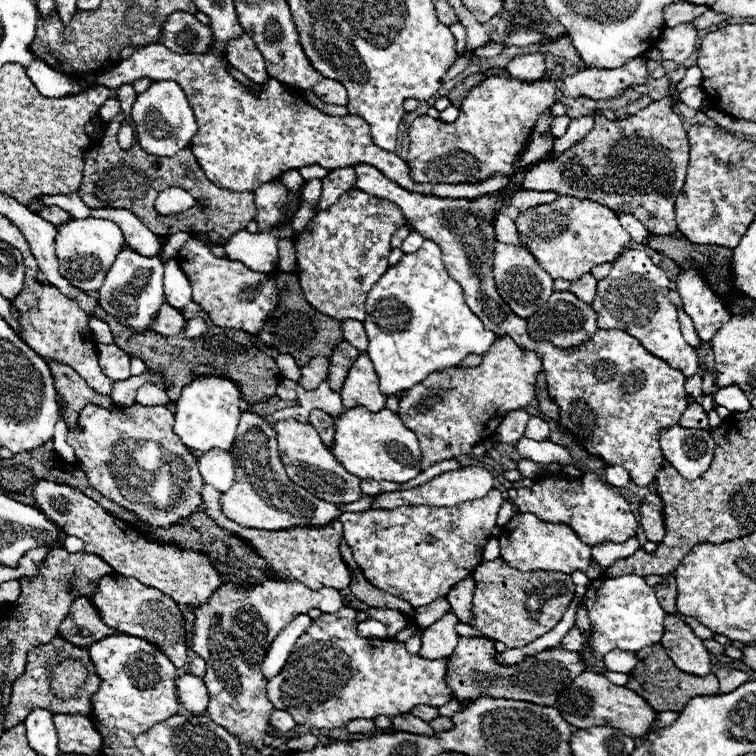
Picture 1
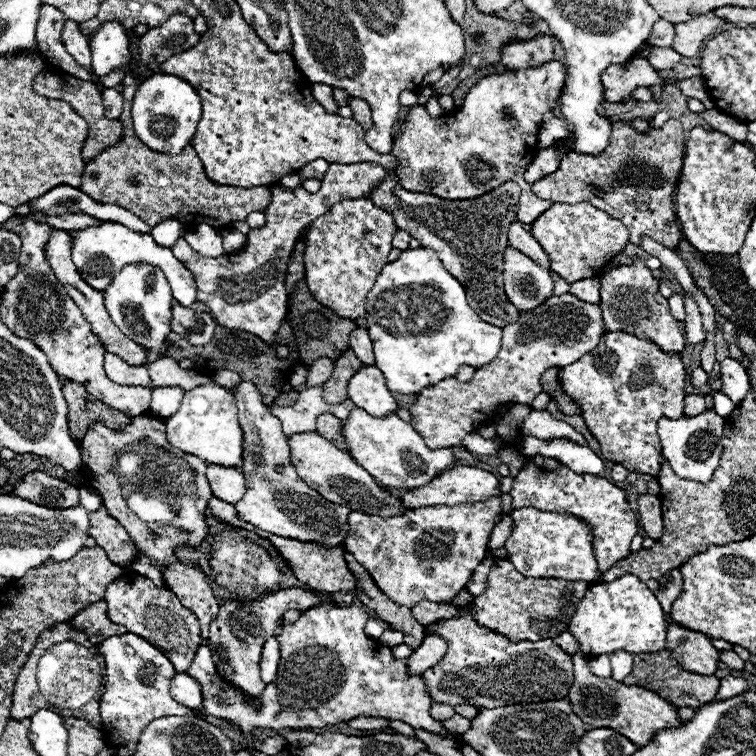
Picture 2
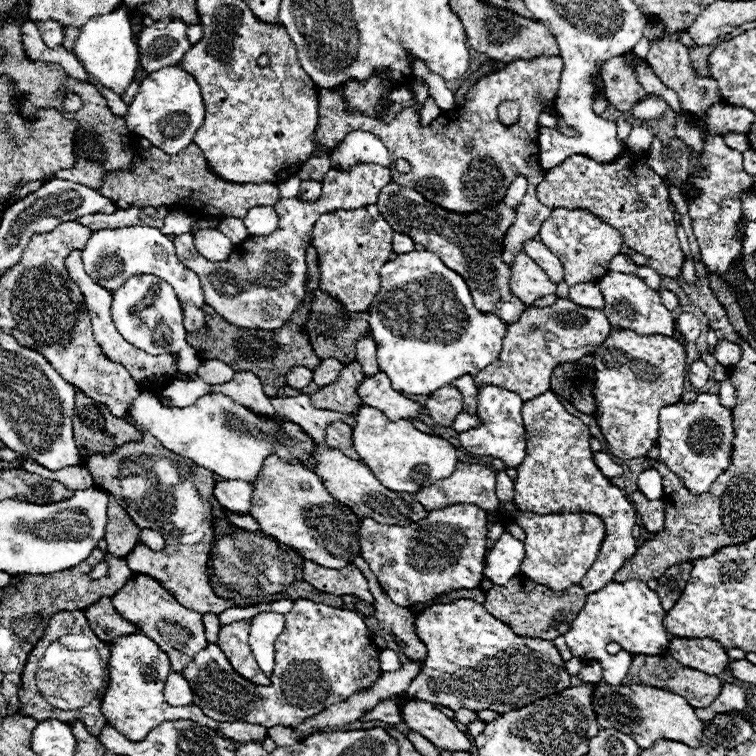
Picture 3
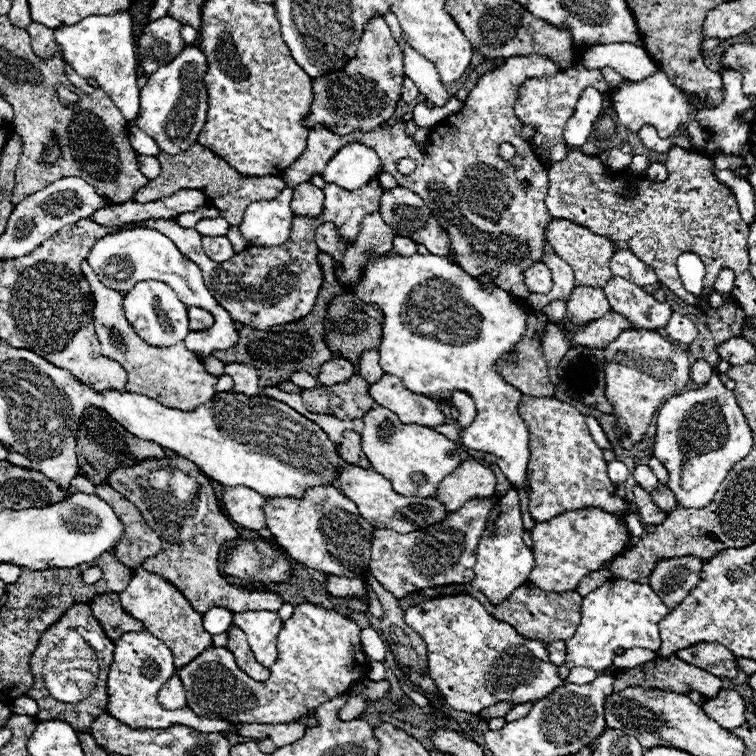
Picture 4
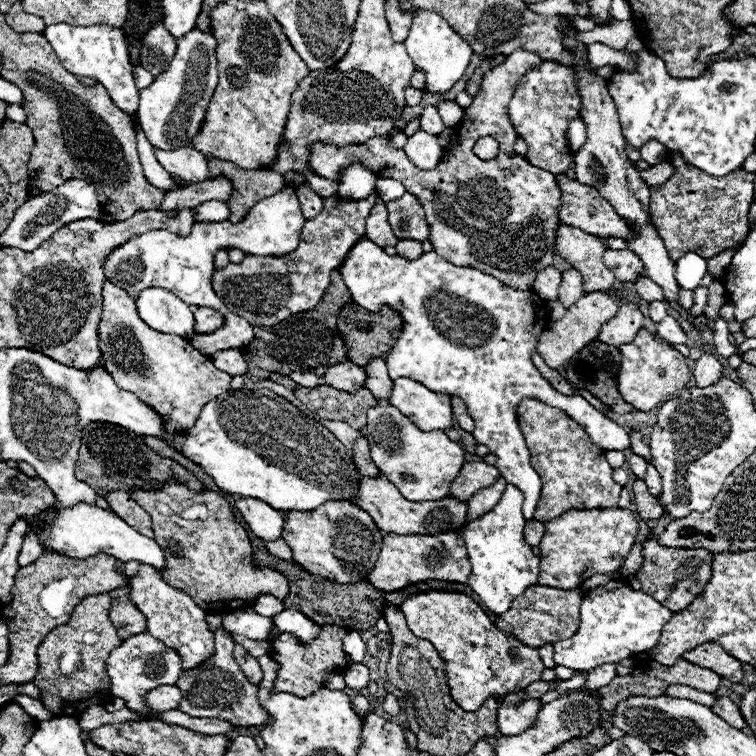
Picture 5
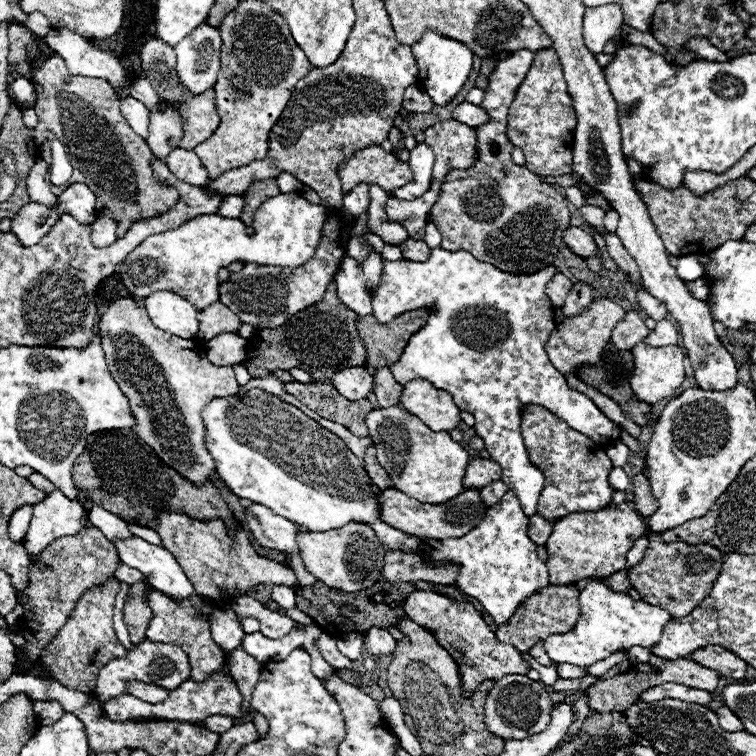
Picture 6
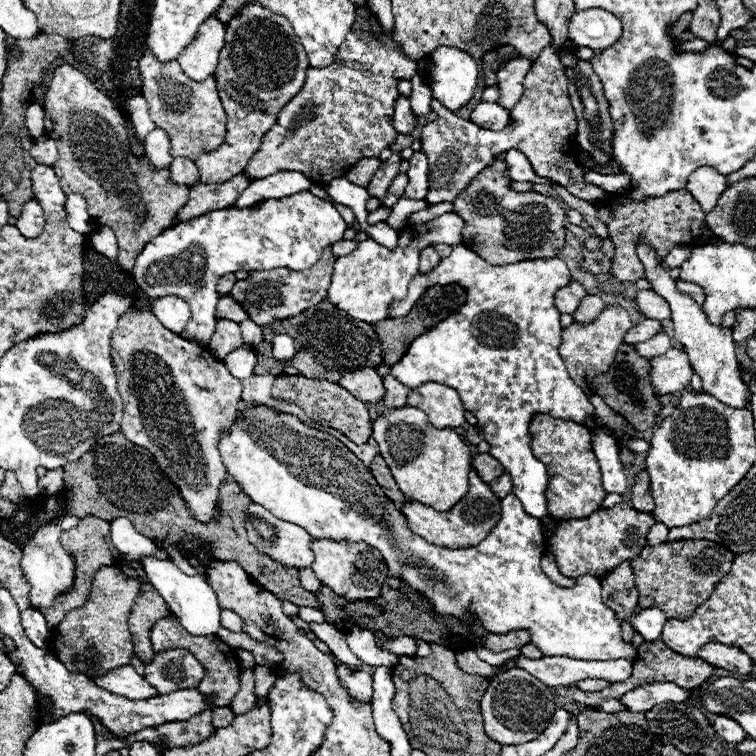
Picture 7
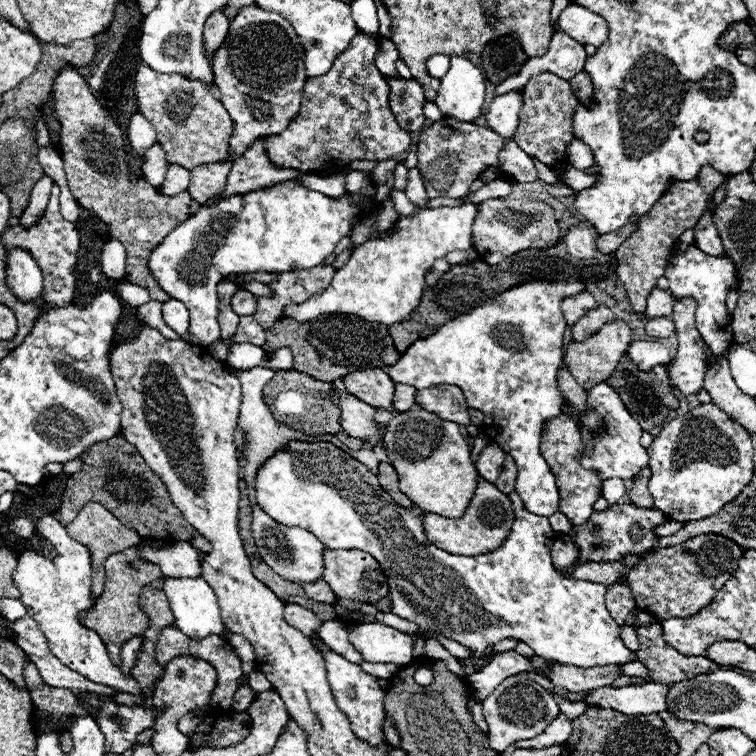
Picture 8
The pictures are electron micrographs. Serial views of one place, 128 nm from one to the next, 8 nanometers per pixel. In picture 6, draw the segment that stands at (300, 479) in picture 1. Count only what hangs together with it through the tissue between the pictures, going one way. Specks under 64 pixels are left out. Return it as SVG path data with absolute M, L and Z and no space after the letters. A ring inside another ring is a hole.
M386 488L378 490L378 508L380 508L380 518L390 524L392 528L398 528L400 532L406 532L410 536L420 536L420 538L432 538L432 540L446 540L446 538L458 538L464 536L478 520L482 520L486 506L482 504L478 490L466 490L458 494L456 498L448 500L446 504L422 504L414 498L408 498L396 488Z

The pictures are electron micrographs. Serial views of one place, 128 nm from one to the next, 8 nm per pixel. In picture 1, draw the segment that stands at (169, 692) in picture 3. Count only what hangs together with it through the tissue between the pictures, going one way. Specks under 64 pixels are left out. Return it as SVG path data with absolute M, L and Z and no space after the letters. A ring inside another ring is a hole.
M184 674L176 680L176 694L178 694L178 702L190 712L204 714L210 704L210 696L204 680L194 674Z

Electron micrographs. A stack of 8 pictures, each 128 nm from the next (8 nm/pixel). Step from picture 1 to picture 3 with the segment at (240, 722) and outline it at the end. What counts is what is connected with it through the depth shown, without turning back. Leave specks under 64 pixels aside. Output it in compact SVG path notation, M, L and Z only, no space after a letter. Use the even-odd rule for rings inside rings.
M250 618L222 626L218 632L216 644L222 648L222 652L230 660L230 666L234 668L234 672L238 672L242 678L246 678L258 686L268 686L270 680L258 668L258 664L252 656L250 644L248 644L250 626L252 626Z

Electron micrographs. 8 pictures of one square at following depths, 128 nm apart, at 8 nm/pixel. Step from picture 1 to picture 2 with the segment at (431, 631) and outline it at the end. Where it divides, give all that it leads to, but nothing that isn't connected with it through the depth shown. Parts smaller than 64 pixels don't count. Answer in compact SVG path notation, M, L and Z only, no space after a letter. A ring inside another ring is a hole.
M432 634L432 636L426 636L420 644L418 650L414 650L414 654L408 658L408 666L410 666L410 672L414 674L422 674L426 672L428 668L436 666L446 654L446 640L438 634Z

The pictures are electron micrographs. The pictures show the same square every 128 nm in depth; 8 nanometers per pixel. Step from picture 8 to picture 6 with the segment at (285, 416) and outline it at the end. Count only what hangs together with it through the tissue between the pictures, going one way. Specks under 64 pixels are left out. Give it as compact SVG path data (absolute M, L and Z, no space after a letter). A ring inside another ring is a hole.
M288 382L284 384L284 388L322 418L346 424L346 428L350 428L350 432L354 432L356 436L368 436L364 418L370 410L376 408L376 404L372 404L368 398L346 400L344 396L338 394L338 390L332 384L320 384L320 382L312 384Z

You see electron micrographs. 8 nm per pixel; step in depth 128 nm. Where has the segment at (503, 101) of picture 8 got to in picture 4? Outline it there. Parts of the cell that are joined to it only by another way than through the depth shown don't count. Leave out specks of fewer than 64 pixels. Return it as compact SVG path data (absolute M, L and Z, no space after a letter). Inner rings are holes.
M394 14L386 16L386 24L390 26L390 32L394 34L394 40L400 44L402 54L404 54L404 72L406 76L418 86L420 94L424 94L428 98L428 102L432 102L434 106L444 106L450 98L446 86L440 82L440 76L436 72L436 66L426 60L422 54L414 52L414 48L408 46L408 42L404 40L404 34L400 30L398 18Z

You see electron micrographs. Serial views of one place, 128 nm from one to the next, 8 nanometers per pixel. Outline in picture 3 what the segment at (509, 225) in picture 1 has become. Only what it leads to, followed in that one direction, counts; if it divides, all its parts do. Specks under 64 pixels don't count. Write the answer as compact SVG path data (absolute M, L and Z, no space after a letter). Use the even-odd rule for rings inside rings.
M526 240L524 242L524 252L550 276L550 280L554 280L554 284L564 280L564 270L562 270L560 260L542 242Z

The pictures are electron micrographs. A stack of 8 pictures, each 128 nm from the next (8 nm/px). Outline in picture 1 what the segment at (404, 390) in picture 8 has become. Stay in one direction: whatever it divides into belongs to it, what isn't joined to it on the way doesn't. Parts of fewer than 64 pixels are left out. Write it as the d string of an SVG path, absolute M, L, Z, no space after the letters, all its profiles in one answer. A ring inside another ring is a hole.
M342 320L340 326L342 326L344 340L350 340L350 344L354 344L354 348L358 348L360 352L368 348L368 338L366 338L362 322L358 322L358 320Z

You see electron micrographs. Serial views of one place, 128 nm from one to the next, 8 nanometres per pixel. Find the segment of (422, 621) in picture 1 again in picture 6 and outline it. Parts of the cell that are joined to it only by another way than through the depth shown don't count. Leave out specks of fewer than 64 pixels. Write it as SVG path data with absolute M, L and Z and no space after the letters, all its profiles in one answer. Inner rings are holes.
M546 586L528 596L512 614L512 618L496 628L496 638L500 642L508 642L518 646L522 652L528 652L534 644L542 642L550 634L566 634L570 632L578 618L580 618L580 606L578 606L578 588L576 586Z

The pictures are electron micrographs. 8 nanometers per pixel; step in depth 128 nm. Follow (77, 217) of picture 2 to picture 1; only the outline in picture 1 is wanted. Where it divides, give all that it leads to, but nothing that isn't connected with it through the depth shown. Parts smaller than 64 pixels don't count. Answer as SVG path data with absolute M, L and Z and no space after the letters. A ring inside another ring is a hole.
M44 206L44 208L40 210L40 216L42 216L46 222L54 224L54 226L64 224L64 222L70 220L70 214L66 214L66 212L64 212L62 208L58 208L58 206Z

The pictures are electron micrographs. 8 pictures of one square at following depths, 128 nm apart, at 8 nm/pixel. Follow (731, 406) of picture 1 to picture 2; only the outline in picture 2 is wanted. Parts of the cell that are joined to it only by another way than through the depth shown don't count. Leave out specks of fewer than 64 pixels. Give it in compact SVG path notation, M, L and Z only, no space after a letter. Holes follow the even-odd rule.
M726 358L720 362L720 378L722 378L722 392L734 402L734 404L740 404L748 390L750 390L750 384L748 384L748 376L744 372L744 368L732 360L732 358Z

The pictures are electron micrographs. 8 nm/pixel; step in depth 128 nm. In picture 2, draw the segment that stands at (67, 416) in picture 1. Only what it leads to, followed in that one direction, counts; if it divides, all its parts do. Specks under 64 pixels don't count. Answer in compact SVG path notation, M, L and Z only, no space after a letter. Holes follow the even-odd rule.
M64 380L62 392L64 392L64 400L68 404L68 428L76 442L82 440L88 426L96 418L106 420L106 424L110 424L110 428L122 428L122 426L130 424L128 416L124 416L122 412L96 400L92 394L86 392L86 388L82 384L78 384L74 380Z

